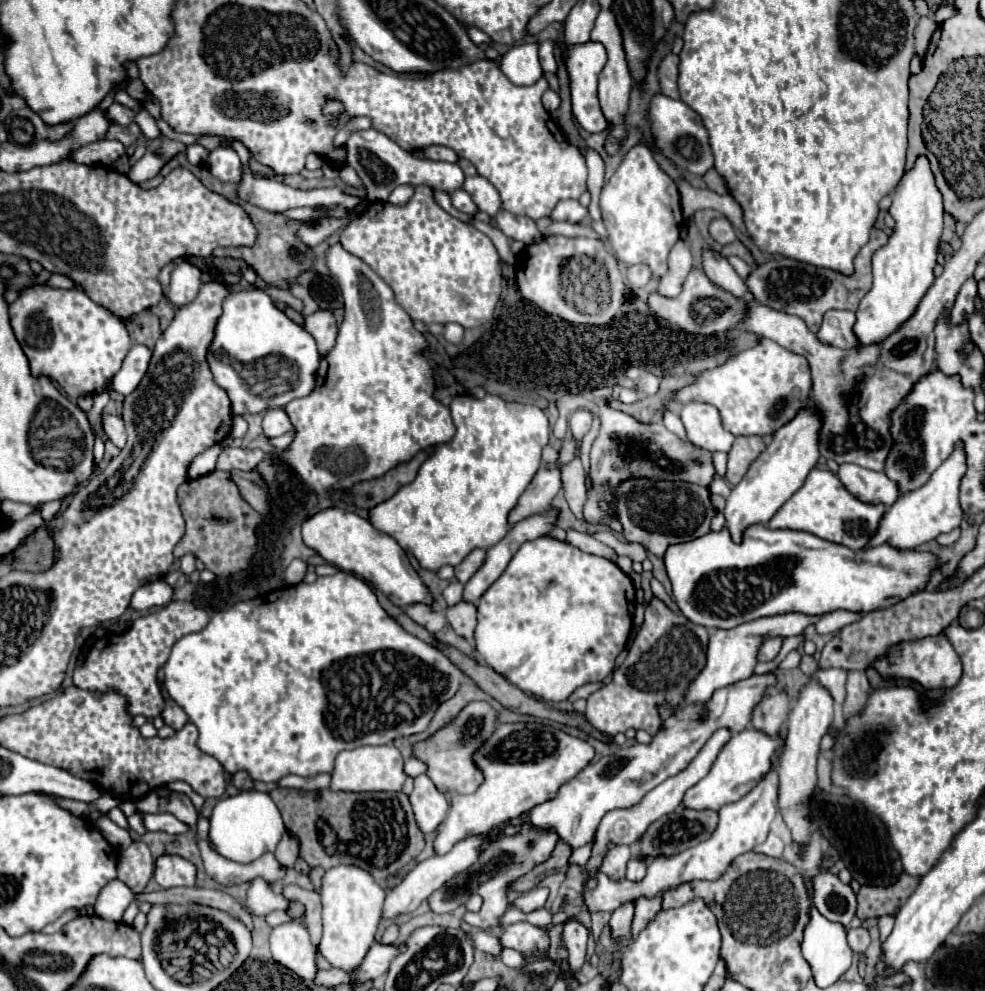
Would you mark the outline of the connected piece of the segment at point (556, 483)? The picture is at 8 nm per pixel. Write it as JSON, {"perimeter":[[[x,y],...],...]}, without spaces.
{"perimeter":[[[540,468],[524,494],[518,498],[516,506],[508,514],[510,526],[518,524],[524,518],[530,518],[534,514],[544,514],[546,508],[552,504],[554,496],[558,494],[562,482],[560,482],[560,470],[554,468]]]}

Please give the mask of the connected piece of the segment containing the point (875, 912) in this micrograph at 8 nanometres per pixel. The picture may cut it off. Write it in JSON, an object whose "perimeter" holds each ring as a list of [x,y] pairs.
{"perimeter":[[[902,872],[898,880],[890,886],[862,886],[858,892],[858,912],[860,918],[880,918],[886,914],[896,914],[904,902],[914,894],[920,884],[920,876],[910,876]]]}

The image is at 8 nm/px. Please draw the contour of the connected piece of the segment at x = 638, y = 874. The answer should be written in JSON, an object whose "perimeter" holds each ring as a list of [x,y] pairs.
{"perimeter":[[[636,856],[636,858],[632,858],[632,860],[628,862],[626,878],[628,878],[628,880],[640,880],[640,878],[644,878],[646,868],[648,868],[648,858],[646,858],[646,856]]]}

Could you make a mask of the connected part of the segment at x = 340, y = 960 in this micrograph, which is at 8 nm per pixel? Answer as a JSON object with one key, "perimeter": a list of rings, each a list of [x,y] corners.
{"perimeter":[[[334,866],[322,878],[320,896],[324,924],[324,934],[318,946],[320,954],[330,962],[330,966],[344,972],[356,972],[376,940],[386,894],[366,870],[360,870],[358,866]]]}

